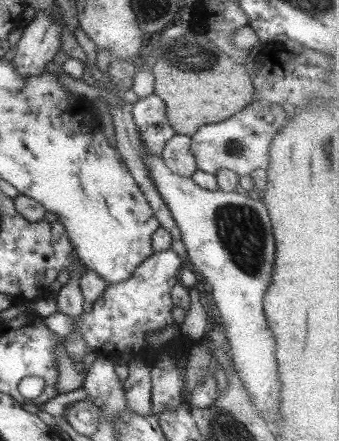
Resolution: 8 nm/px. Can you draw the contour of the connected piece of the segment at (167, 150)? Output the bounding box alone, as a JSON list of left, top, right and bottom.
[159,134,196,177]

